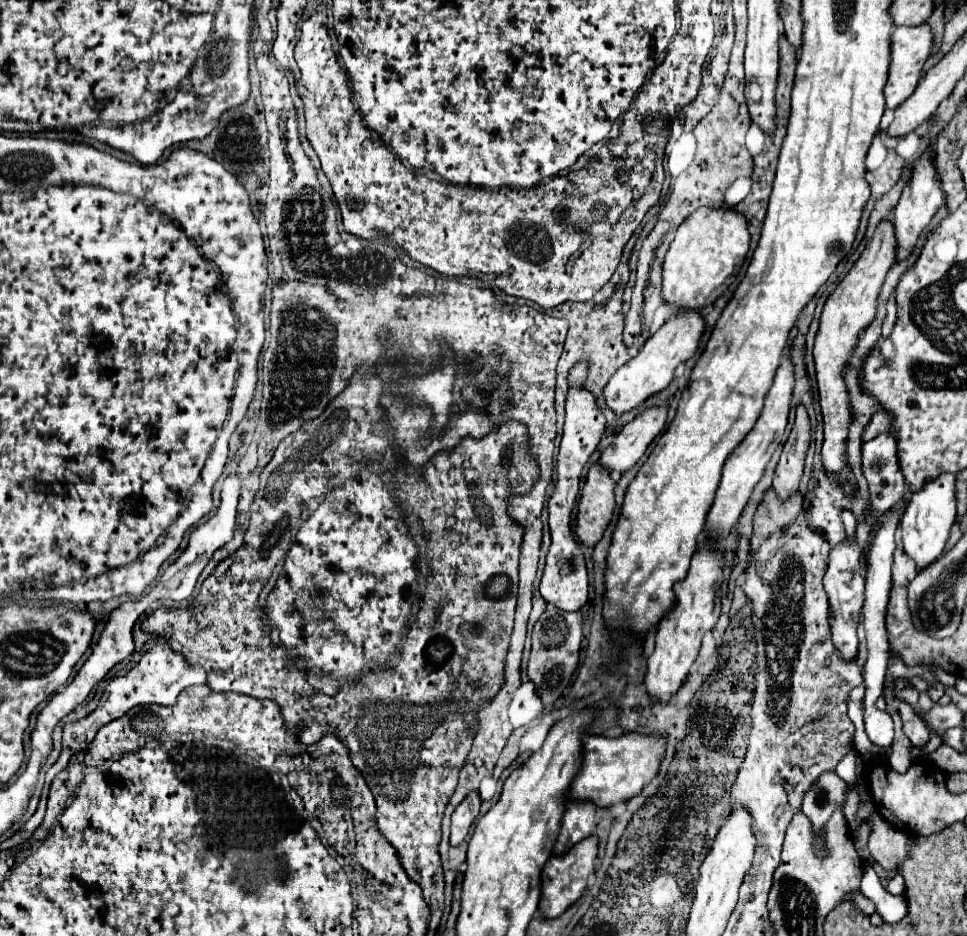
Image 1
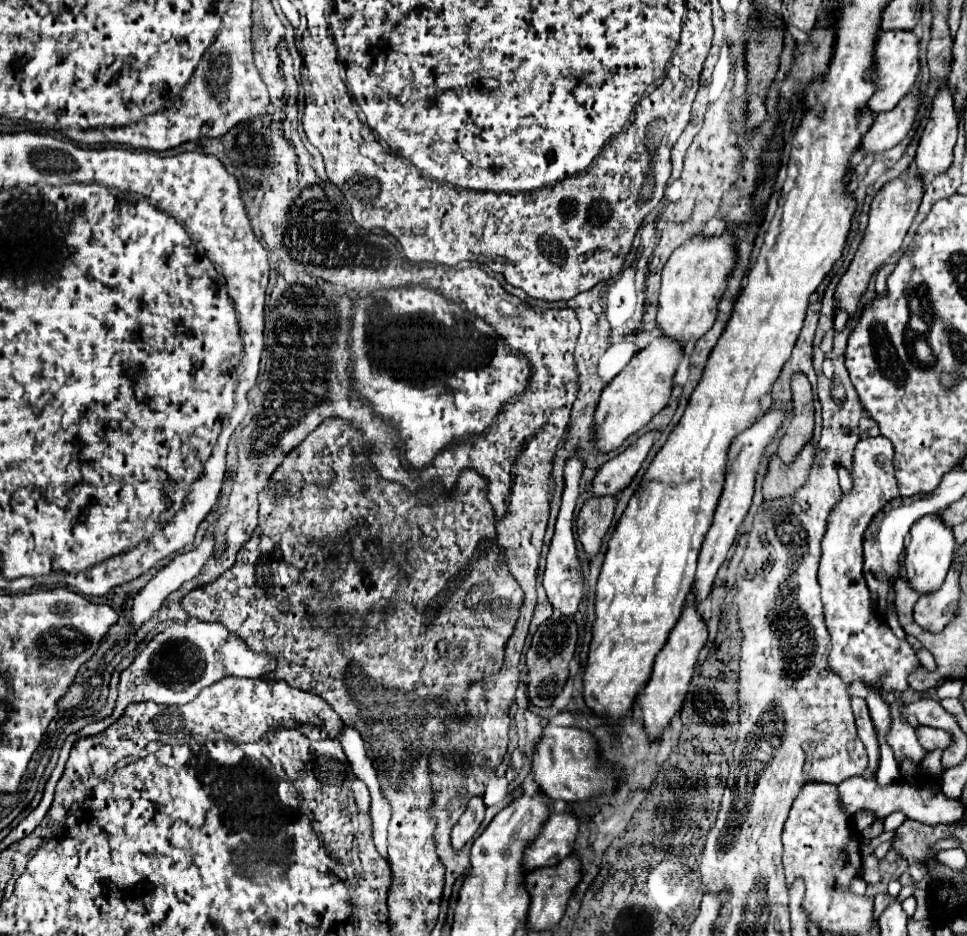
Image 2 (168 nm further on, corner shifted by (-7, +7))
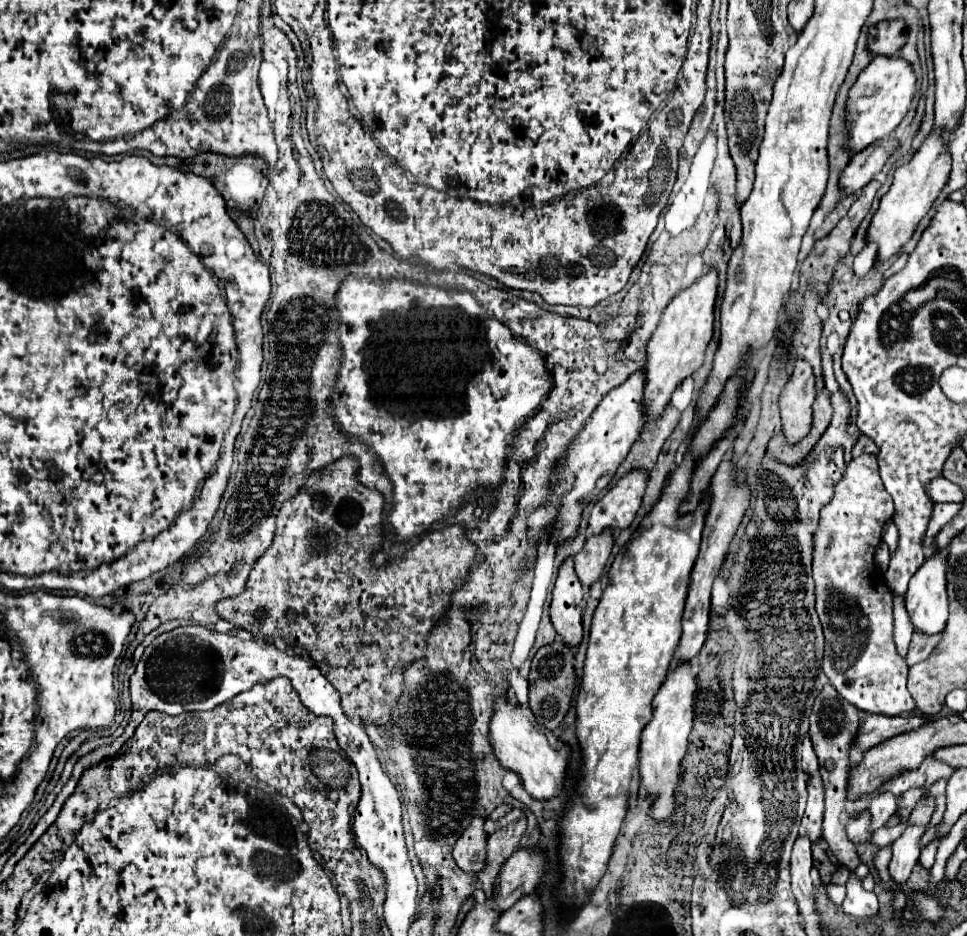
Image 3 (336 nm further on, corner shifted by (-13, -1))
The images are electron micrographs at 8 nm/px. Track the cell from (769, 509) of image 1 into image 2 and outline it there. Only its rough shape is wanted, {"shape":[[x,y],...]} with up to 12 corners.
{"shape":[[814,446],[792,464],[770,458],[764,500],[794,496],[808,480]]}

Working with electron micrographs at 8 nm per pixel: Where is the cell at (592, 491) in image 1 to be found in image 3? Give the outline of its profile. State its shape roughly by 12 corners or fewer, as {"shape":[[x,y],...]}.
{"shape":[[612,532],[586,540],[574,556],[584,588],[600,576],[612,552]]}

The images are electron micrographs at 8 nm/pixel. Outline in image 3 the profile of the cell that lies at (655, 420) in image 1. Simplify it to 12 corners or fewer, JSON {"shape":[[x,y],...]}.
{"shape":[[632,470],[594,504],[592,534],[628,528],[648,474]]}

